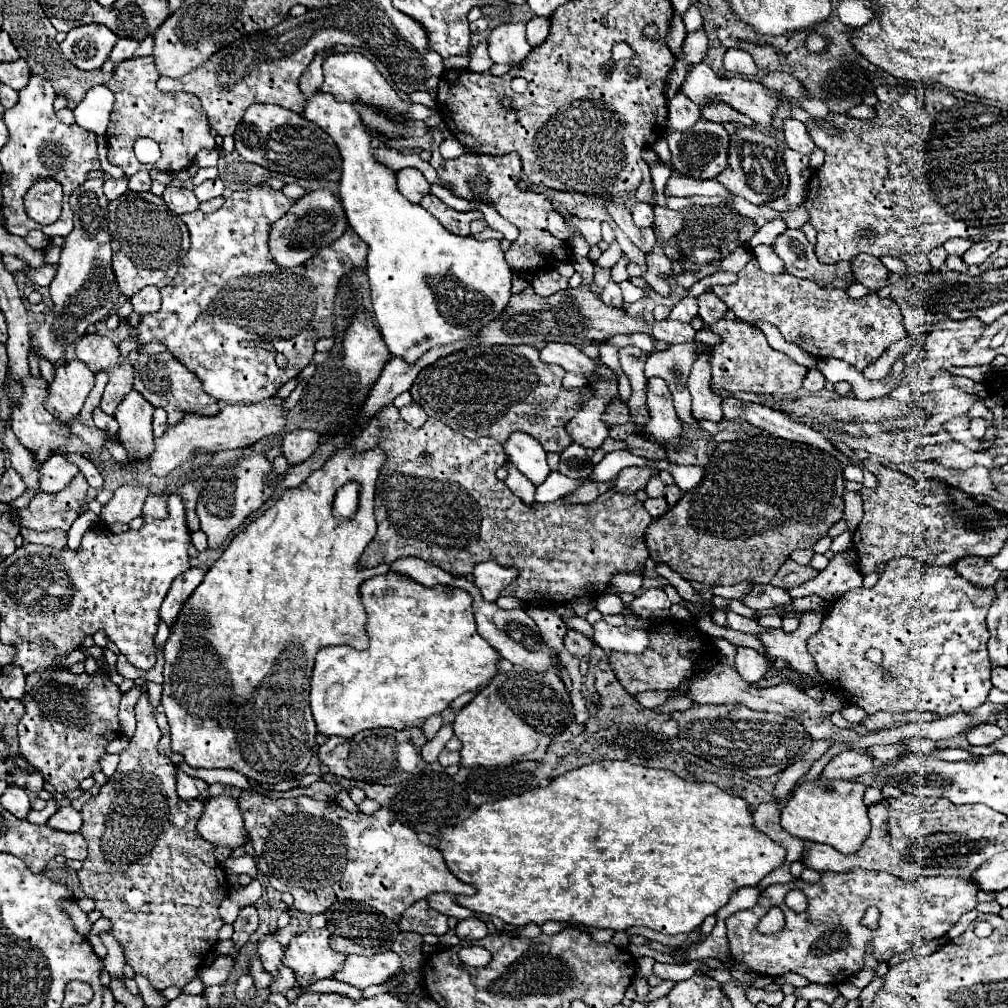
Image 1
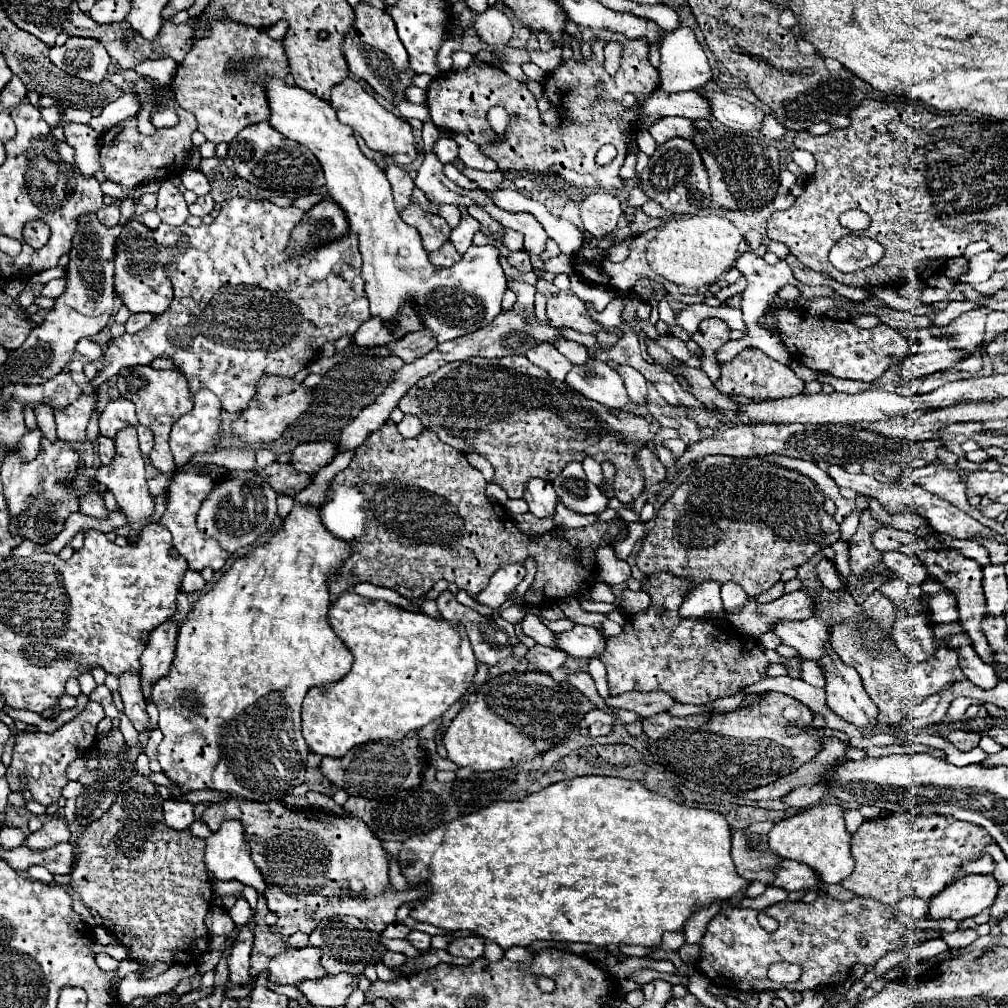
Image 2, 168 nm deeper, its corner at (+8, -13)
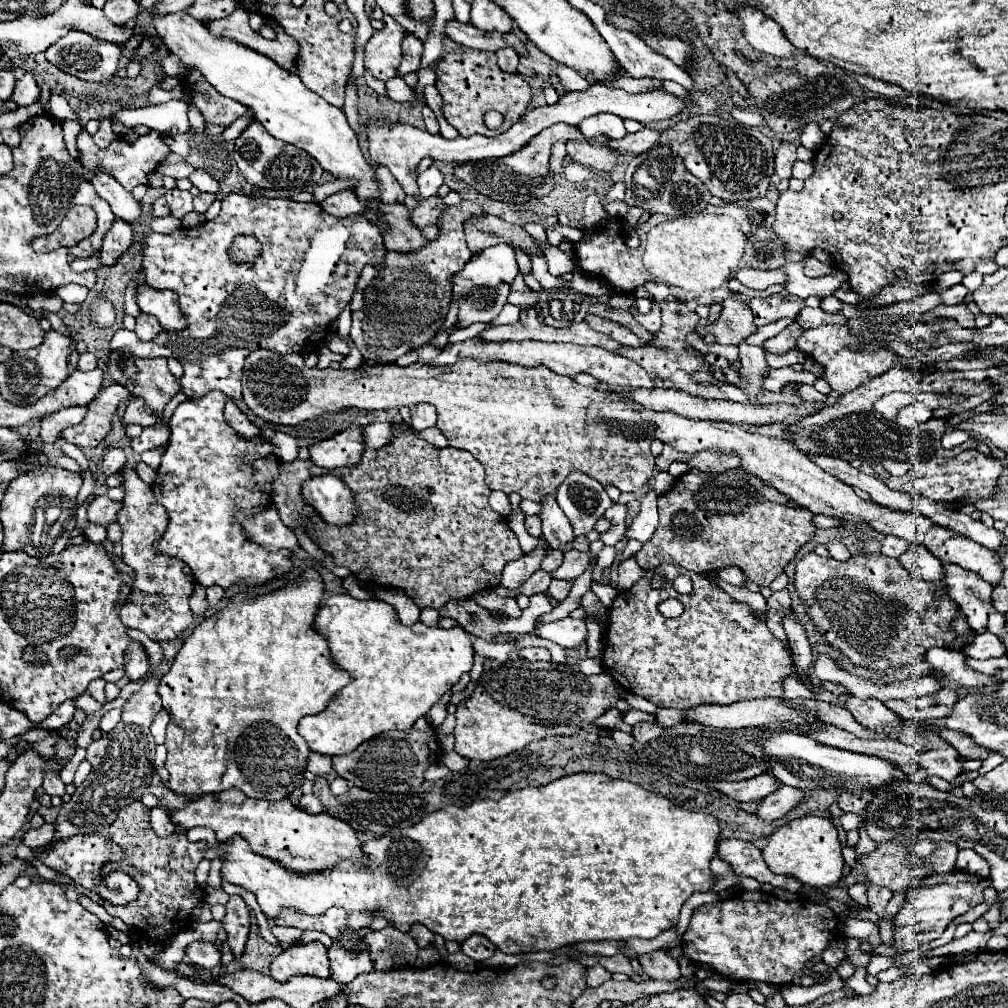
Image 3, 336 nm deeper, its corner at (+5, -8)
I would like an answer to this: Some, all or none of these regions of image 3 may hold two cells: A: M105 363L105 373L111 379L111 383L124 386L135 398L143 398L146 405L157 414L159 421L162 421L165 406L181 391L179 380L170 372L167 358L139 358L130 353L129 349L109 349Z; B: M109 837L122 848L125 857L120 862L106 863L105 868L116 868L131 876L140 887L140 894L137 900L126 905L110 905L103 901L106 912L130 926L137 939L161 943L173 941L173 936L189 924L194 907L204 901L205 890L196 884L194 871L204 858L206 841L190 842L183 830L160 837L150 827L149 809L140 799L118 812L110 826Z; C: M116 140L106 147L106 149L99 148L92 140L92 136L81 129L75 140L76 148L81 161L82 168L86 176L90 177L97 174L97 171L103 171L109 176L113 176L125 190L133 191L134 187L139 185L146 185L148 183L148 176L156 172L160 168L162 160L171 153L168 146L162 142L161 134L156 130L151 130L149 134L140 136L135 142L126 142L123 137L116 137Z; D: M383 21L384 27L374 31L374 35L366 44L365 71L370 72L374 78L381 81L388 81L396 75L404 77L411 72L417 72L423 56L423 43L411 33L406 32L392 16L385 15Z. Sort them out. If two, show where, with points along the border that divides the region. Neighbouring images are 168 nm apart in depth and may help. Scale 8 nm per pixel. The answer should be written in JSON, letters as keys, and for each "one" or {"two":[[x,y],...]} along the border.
{"A":"one","B":"one","C":"one","D":{"two":[[407,32],[403,36],[400,45],[402,55],[397,65],[397,74]]}}

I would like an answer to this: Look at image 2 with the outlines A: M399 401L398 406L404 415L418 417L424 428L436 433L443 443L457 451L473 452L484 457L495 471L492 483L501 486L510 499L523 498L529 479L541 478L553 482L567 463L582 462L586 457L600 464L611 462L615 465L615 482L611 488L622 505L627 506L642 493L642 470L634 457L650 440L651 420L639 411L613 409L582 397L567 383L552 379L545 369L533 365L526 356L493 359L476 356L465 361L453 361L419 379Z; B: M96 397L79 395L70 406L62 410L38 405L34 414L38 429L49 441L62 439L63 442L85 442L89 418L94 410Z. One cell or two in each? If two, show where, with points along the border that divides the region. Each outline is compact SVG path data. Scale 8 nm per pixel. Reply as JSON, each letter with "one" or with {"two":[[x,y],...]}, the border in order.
{"A":"one","B":{"two":[[54,409],[52,415],[55,424],[55,434],[58,438]]}}

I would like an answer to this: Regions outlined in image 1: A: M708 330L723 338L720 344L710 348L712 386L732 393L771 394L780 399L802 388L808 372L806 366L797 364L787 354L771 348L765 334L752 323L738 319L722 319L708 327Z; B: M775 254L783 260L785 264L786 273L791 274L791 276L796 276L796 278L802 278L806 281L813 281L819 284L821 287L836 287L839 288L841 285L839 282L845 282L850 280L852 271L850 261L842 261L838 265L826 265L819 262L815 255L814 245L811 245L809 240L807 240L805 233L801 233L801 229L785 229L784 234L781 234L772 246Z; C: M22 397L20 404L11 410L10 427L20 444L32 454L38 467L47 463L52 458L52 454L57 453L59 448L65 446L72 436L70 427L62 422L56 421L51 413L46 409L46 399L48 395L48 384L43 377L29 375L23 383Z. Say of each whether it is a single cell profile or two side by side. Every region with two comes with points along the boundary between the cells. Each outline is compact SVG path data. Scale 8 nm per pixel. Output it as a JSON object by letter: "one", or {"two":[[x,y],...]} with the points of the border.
{"A":"one","B":"one","C":"one"}

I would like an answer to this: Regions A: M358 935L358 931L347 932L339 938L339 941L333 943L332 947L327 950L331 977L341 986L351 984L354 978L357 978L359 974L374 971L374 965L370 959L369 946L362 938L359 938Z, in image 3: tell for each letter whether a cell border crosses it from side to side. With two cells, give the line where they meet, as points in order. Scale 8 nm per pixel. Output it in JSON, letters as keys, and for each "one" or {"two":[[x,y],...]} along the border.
{"A":"one"}

